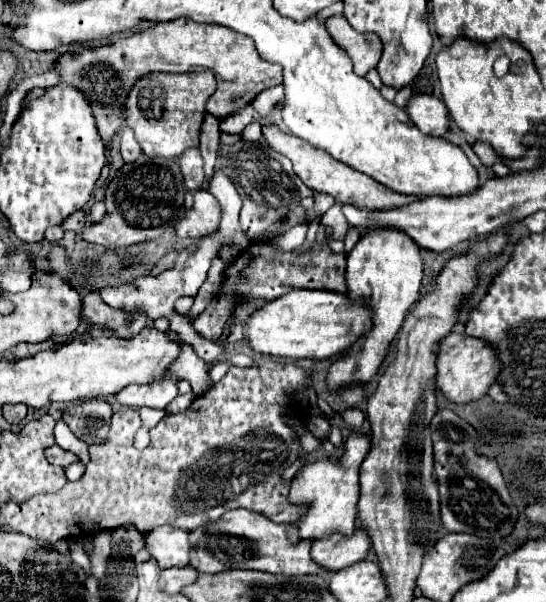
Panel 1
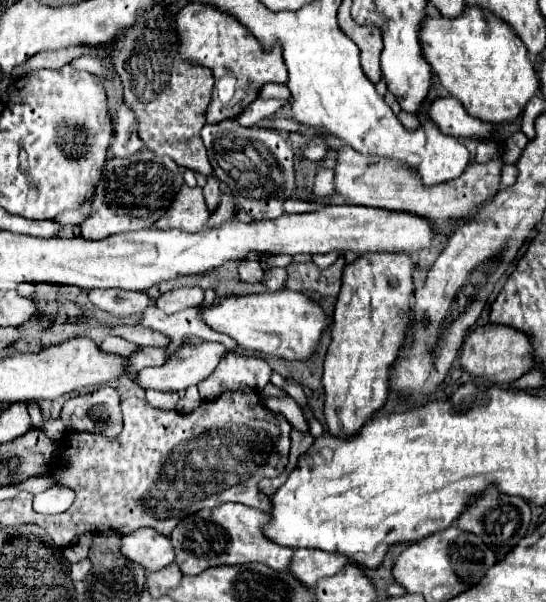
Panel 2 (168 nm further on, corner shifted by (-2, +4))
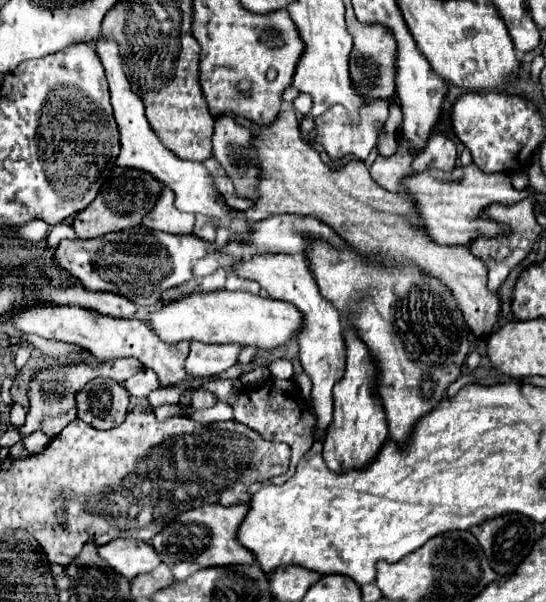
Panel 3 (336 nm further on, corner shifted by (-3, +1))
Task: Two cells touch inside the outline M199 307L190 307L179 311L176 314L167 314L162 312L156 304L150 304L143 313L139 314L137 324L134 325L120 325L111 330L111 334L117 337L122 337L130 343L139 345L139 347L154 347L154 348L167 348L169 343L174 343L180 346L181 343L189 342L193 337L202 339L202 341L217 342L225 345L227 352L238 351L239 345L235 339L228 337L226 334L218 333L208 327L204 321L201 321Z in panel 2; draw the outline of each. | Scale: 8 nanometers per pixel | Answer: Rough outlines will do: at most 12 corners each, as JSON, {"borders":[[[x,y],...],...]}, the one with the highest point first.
{"borders":[[[150,304],[137,324],[180,346],[193,337],[238,351],[235,339],[201,321],[199,307],[176,314]],[[139,324],[120,325],[111,334],[139,347],[167,348],[170,337]]]}

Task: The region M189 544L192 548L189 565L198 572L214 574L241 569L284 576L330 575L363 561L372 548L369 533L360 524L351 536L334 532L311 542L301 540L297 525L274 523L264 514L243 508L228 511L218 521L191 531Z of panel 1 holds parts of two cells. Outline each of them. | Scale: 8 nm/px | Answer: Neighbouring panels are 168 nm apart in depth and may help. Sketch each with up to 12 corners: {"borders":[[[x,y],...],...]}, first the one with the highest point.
{"borders":[[[243,508],[191,531],[189,565],[330,575],[297,525]],[[334,532],[313,541],[316,564],[333,573],[363,561],[369,533]]]}

